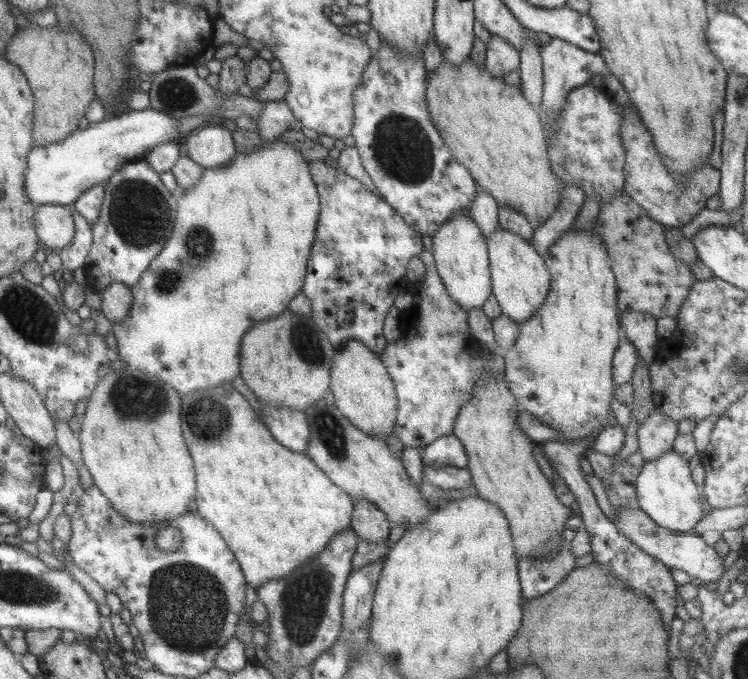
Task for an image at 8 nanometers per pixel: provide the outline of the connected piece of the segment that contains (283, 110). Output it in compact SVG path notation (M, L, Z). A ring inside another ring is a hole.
M267 101L261 107L259 117L255 117L258 135L262 141L271 142L277 139L279 134L283 134L291 128L293 119L291 109L285 101Z

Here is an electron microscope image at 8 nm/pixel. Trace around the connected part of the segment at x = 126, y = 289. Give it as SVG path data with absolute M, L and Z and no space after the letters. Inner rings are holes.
M111 282L100 292L101 312L109 322L121 321L132 305L132 288L121 282Z

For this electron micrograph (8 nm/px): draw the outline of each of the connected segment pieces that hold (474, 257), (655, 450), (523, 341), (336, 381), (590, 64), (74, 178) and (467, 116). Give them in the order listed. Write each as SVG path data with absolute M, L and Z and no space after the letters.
M457 214L441 224L432 235L432 258L449 297L465 312L481 308L492 295L486 243L474 220L467 214Z
M653 409L636 430L638 451L644 461L655 460L672 448L677 423L669 416Z
M593 224L588 230L576 230L575 228L570 227L566 232L563 232L559 236L554 244L549 246L549 249L545 252L545 255L543 255L542 258L550 274L550 288L546 298L543 299L543 303L537 308L535 314L519 324L520 333L518 334L516 341L513 343L512 348L507 350L507 353L503 357L503 376L505 383L507 383L507 387L509 387L509 391L515 396L515 401L517 401L517 405L519 405L519 410L527 411L531 413L531 415L537 417L539 421L543 421L545 425L559 429L559 431L561 431L561 442L571 443L571 441L577 441L583 439L583 437L589 437L589 446L587 446L587 449L582 455L585 457L589 447L593 449L593 440L595 440L597 433L601 432L601 429L603 429L605 425L609 424L607 421L608 416L613 416L613 412L610 408L610 400L613 398L613 392L616 385L613 384L612 357L622 336L618 318L619 310L616 305L617 288L615 278L613 271L609 269L608 255L604 243L602 242L602 238L594 234Z
M349 339L335 349L330 366L330 391L339 412L357 429L373 437L387 437L393 434L397 399L393 381L380 358L363 343Z
M551 38L550 42L540 48L542 58L542 99L540 106L545 112L563 111L563 102L569 90L590 83L590 78L595 74L605 76L609 70L599 54L587 54L584 50L562 41Z
M153 108L133 110L119 114L119 116L107 116L97 123L88 123L87 127L82 130L77 127L60 141L31 147L31 152L27 153L27 167L25 167L25 181L23 181L25 198L35 205L73 205L77 197L85 190L99 183L106 183L107 179L123 166L123 163L146 158L147 153L153 147L163 142L183 140L184 137L177 132L177 127L179 127L177 123L179 119L163 114L163 112L157 112Z
M469 56L458 65L449 63L447 59L442 59L442 61L433 69L433 72L426 75L426 89L425 89L425 100L427 102L429 110L429 118L431 122L435 125L435 128L439 131L439 134L442 138L442 141L445 143L445 146L449 148L450 153L453 155L453 158L469 171L471 177L475 181L477 189L487 191L495 201L497 201L498 206L501 207L511 207L515 211L519 211L520 214L525 216L525 219L528 220L530 226L535 230L538 225L541 225L545 219L547 219L555 207L559 205L559 197L561 197L561 191L563 191L563 184L554 174L550 168L550 162L548 161L547 156L547 144L545 142L545 132L542 129L542 123L539 120L539 115L537 115L537 109L535 106L531 106L525 97L523 97L523 92L518 87L510 86L506 84L503 79L493 77L489 72L485 71L481 66L477 66Z

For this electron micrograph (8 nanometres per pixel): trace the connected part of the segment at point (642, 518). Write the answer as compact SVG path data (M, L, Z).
M616 508L614 513L615 517L611 522L617 527L619 534L669 569L683 570L702 584L717 582L727 569L723 567L723 558L717 555L713 546L707 545L700 535L693 536L693 532L675 533L665 529L653 522L653 519L639 508Z

